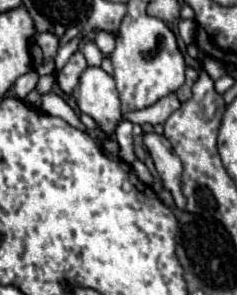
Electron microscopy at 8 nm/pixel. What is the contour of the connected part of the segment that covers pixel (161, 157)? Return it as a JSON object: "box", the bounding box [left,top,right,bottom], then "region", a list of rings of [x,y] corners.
{"box":[144,132,186,210],"region":[[[144,132],[144,146],[148,148],[148,152],[156,164],[156,170],[162,178],[164,188],[168,188],[172,192],[176,206],[182,210],[186,206],[186,200],[180,192],[180,172],[182,172],[180,158],[174,154],[170,142],[156,132]]]}

